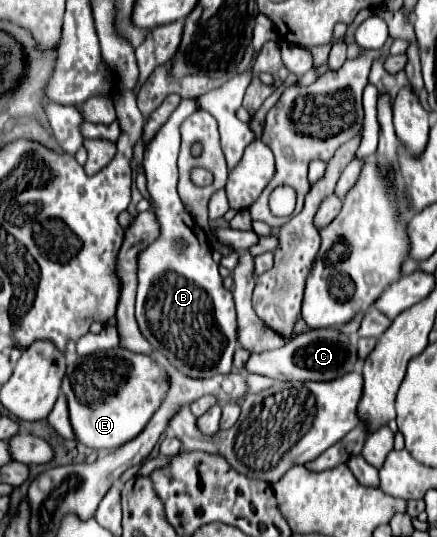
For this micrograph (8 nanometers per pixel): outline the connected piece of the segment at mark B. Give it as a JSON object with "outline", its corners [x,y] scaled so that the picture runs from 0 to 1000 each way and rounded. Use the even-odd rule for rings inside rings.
{"outline":[[[421,182],[389,223],[334,272],[334,350],[348,369],[348,395],[366,421],[366,439],[316,473],[311,596],[330,629],[366,652],[398,685],[435,704],[481,704],[490,693],[522,696],[531,689],[531,663],[540,652],[540,581],[531,570],[531,544],[508,533],[499,492],[485,484],[476,439],[449,421],[449,413],[439,413],[439,402],[421,391],[403,358],[403,294],[412,276],[407,238],[449,201],[449,186]],[[412,443],[430,451],[421,469],[403,462]]]}

